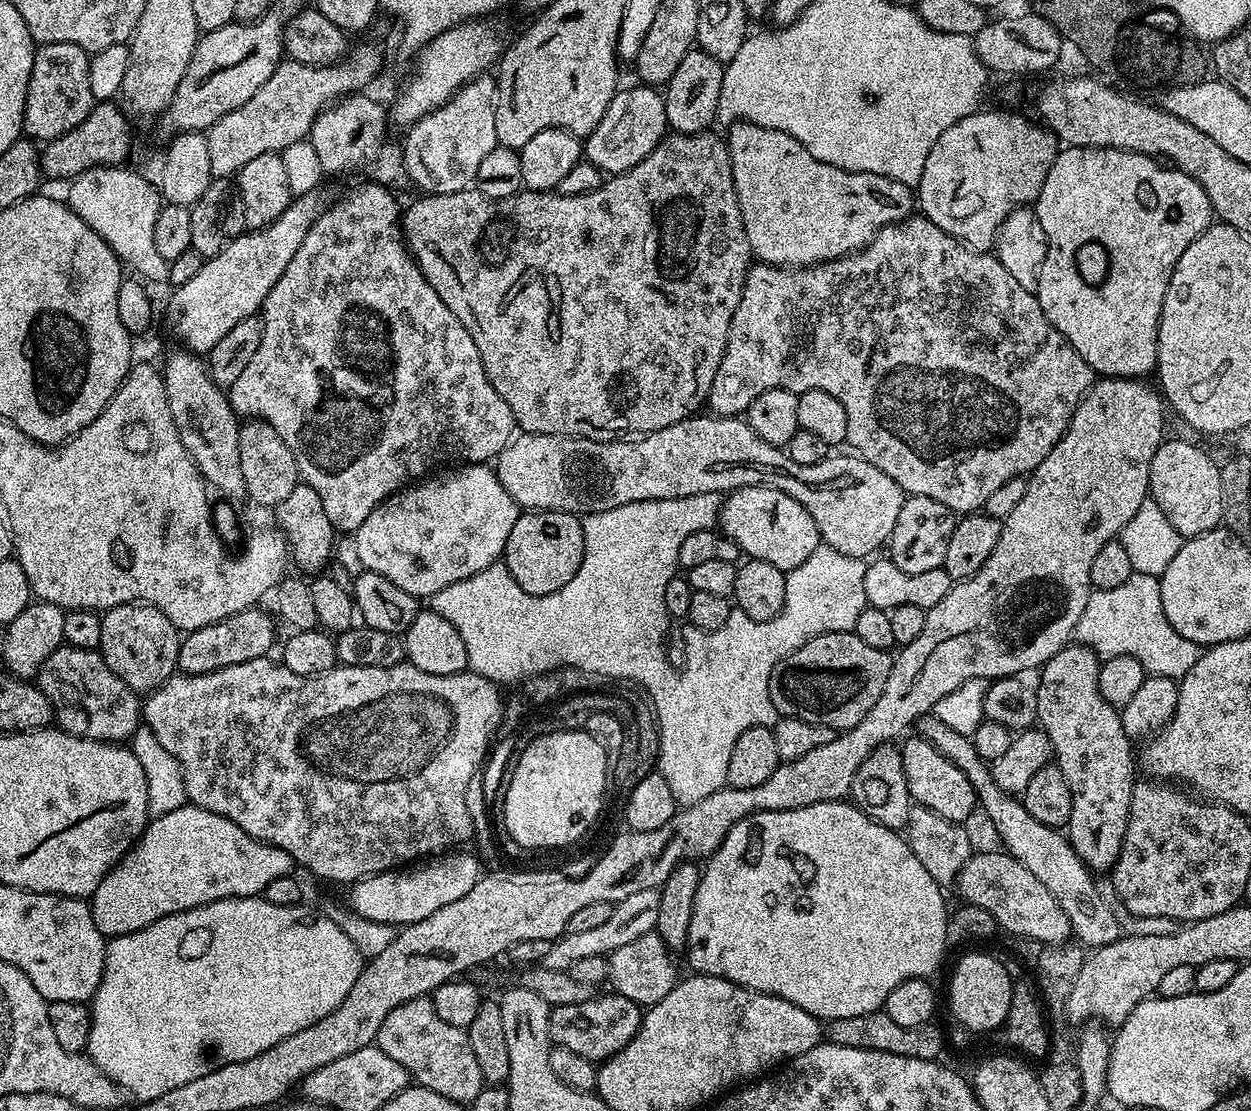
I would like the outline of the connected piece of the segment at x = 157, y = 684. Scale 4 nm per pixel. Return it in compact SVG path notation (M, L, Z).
M133 602L114 606L101 615L102 642L100 657L126 682L133 693L151 694L161 688L171 676L177 675L176 663L180 660L181 633L172 625L170 618L158 610L158 606Z

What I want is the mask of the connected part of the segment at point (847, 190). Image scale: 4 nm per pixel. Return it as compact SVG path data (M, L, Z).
M732 122L727 125L728 136L726 143L730 154L730 166L734 174L734 190L738 194L738 206L742 210L742 226L746 226L746 238L750 242L753 257L761 264L773 264L775 268L811 268L814 264L825 264L828 260L840 260L843 256L850 256L854 252L866 247L882 229L899 220L907 220L914 212L914 192L911 187L902 182L894 182L894 178L882 178L882 174L866 174L865 172L851 172L842 170L838 166L830 166L826 162L818 162L802 142L790 138L782 130L760 128L757 124L747 122Z

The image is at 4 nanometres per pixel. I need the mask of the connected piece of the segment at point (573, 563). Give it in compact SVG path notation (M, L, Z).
M528 510L516 519L510 538L506 538L502 563L526 594L545 596L562 590L562 586L578 574L583 553L584 535L577 513Z

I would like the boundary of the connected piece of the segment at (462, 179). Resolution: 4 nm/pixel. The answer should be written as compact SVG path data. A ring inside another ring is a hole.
M485 74L475 76L468 84L457 90L456 93L442 106L435 108L430 114L416 121L407 129L405 140L402 140L404 165L408 171L409 181L417 184L424 194L437 196L438 194L454 194L465 191L475 181L478 166L482 158L490 154L498 145L494 134L494 104L496 103L496 78L495 75Z

